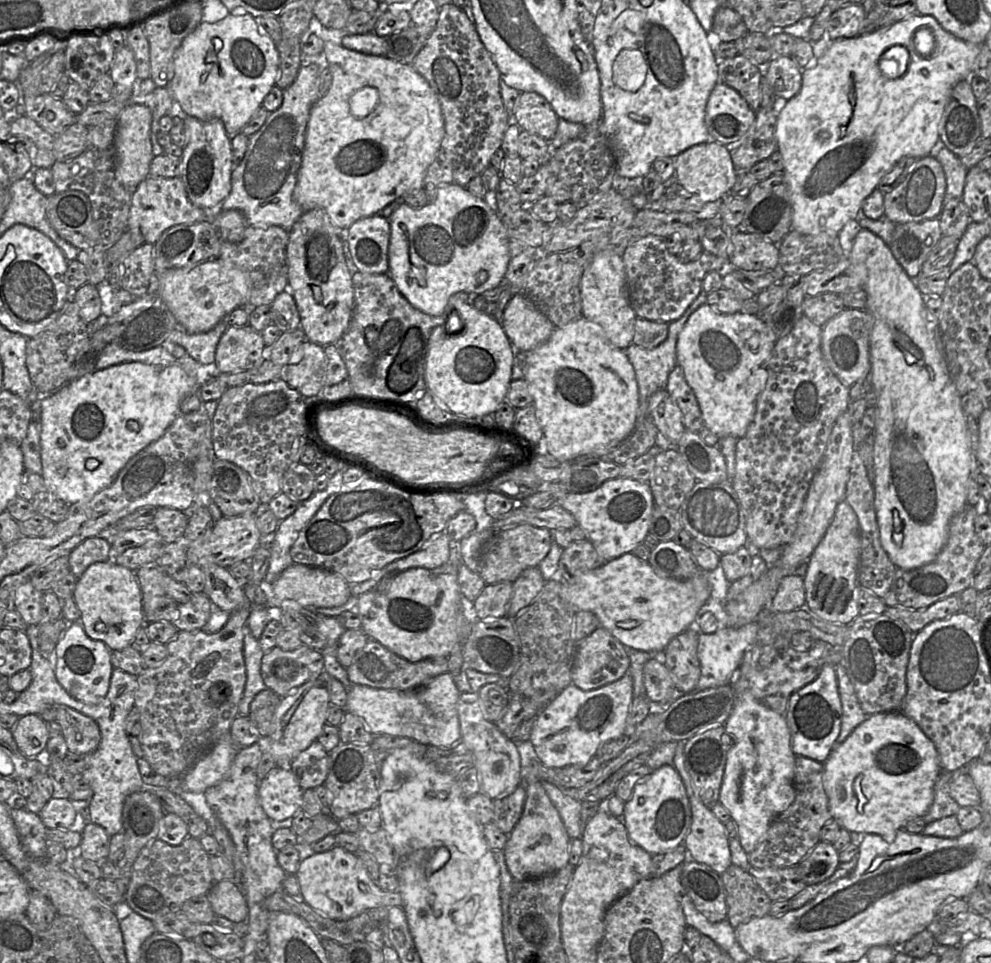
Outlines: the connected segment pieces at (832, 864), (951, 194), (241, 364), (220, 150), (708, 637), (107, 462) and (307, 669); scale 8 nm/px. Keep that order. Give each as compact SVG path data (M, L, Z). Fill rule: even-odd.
M820 841L798 865L807 885L829 878L840 864L839 852L832 843Z
M941 145L936 148L933 154L928 156L934 156L937 159L945 174L946 191L943 206L951 200L962 200L968 169L956 155Z
M249 325L228 326L218 342L214 363L221 373L246 371L256 367L266 352L260 332Z
M173 99L171 118L180 117L186 128L186 145L180 159L180 178L182 179L187 196L196 207L210 209L229 195L231 191L231 176L233 171L233 154L231 136L225 130L220 119L214 118L202 121L187 115L181 106Z
M754 621L740 628L719 627L712 634L700 633L697 652L701 675L695 691L715 688L733 682L733 672L740 666L746 650L756 643L757 632L758 625Z
M133 361L124 362L109 366L102 370L93 371L65 384L50 394L41 395L38 400L38 421L40 425L42 461L41 476L44 481L45 489L67 504L89 501L96 493L111 486L111 484L117 478L119 472L132 457L134 457L151 443L158 440L165 433L167 428L172 424L178 414L181 413L180 405L183 399L194 392L199 392L200 386L201 385L198 384L197 380L190 376L179 363L175 363L170 366L161 366ZM87 459L96 459L99 463L98 467L93 470L88 470L85 467Z
M304 644L292 651L282 650L278 645L264 653L261 674L267 688L281 698L308 681L316 680L324 673L321 651Z

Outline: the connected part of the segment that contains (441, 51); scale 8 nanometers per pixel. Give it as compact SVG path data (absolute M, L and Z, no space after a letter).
M454 3L440 7L436 27L411 65L426 79L438 98L444 118L441 150L452 168L453 182L467 188L474 177L490 166L493 154L501 148L506 129L515 123L503 104L501 74L482 43L468 9L462 9Z

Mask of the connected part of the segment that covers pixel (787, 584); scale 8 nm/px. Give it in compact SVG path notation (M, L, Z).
M791 574L782 579L772 600L775 612L789 612L806 608L806 589L804 578Z

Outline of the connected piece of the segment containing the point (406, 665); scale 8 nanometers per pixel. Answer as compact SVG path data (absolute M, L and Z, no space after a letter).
M369 639L366 645L357 651L347 669L352 684L366 685L380 689L410 690L424 685L436 676L448 672L447 657L428 658L419 662L409 662L391 652L378 641Z

